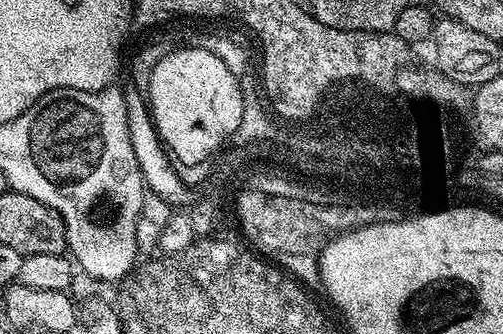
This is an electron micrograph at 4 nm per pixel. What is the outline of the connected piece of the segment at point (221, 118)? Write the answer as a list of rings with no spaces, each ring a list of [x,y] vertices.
[[[201,45],[182,47],[179,51],[167,50],[166,56],[156,65],[150,78],[148,104],[158,136],[175,160],[178,158],[190,167],[196,166],[197,163],[198,166],[205,164],[206,160],[217,152],[214,150],[231,138],[244,118],[244,96],[242,97],[242,87],[238,83],[241,82],[234,70],[224,65],[224,61],[216,57],[216,53],[206,50]]]

